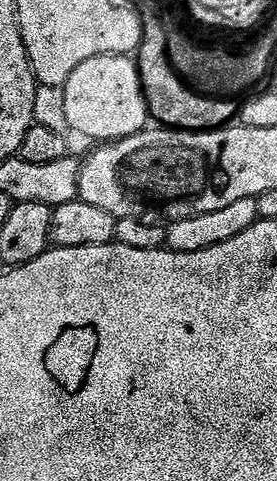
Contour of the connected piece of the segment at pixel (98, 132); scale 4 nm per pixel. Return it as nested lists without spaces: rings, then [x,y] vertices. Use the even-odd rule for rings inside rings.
[[[102,54],[88,60],[72,72],[65,87],[64,104],[68,108],[68,124],[73,133],[83,134],[86,138],[99,138],[99,143],[109,144],[147,129],[146,98],[142,94],[142,82],[138,79],[133,57]]]

